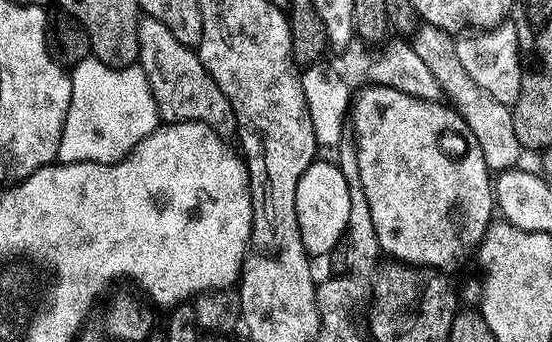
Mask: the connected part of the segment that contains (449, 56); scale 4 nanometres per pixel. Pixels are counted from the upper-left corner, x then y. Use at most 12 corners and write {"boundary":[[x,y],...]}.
{"boundary":[[419,25],[416,56],[472,128],[491,172],[524,154],[511,107],[464,69],[455,35]]}

